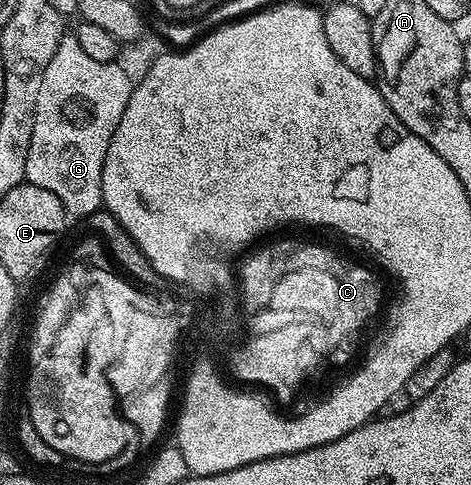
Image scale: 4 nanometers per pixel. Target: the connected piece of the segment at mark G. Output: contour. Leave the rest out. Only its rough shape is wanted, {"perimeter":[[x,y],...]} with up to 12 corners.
{"perimeter":[[64,36],[37,96],[25,179],[68,215],[101,172],[133,83]]}

